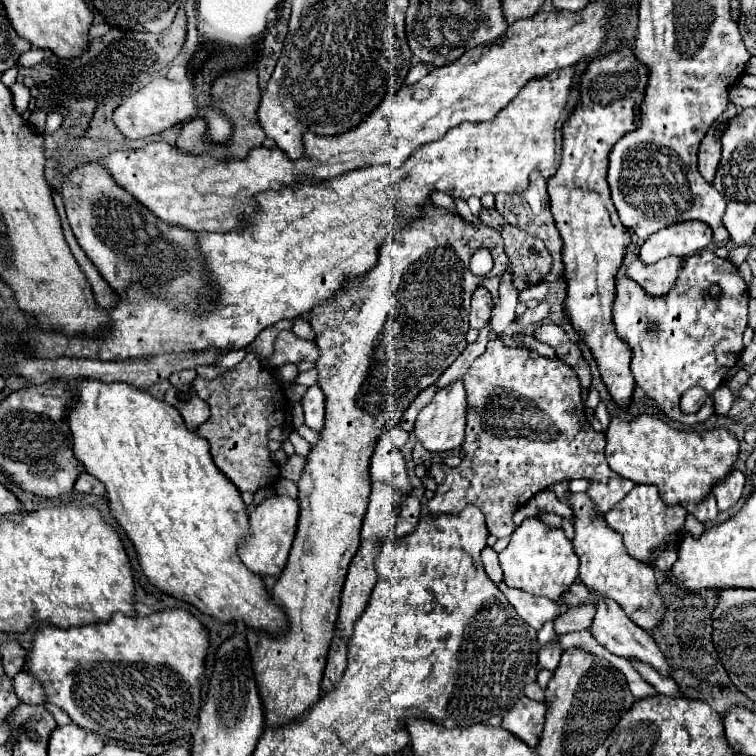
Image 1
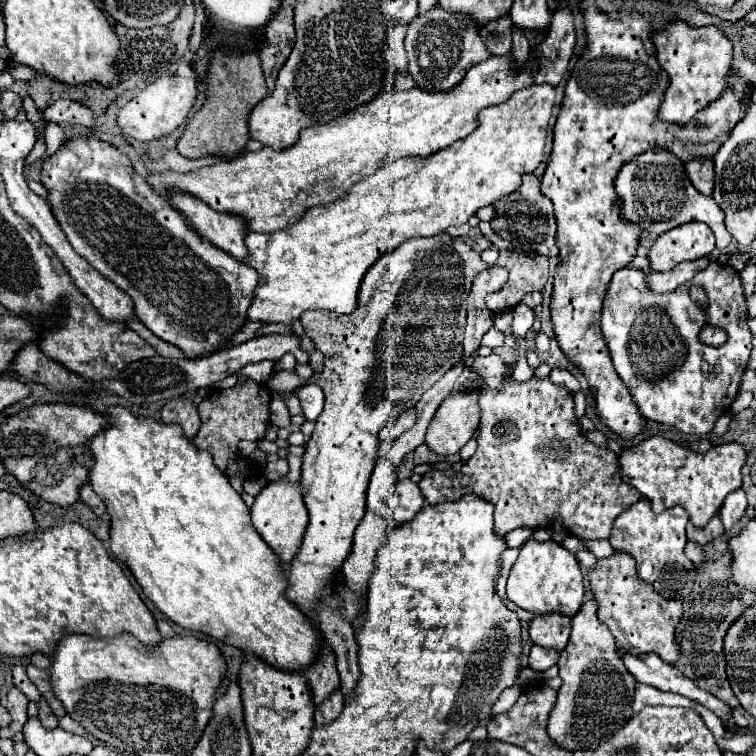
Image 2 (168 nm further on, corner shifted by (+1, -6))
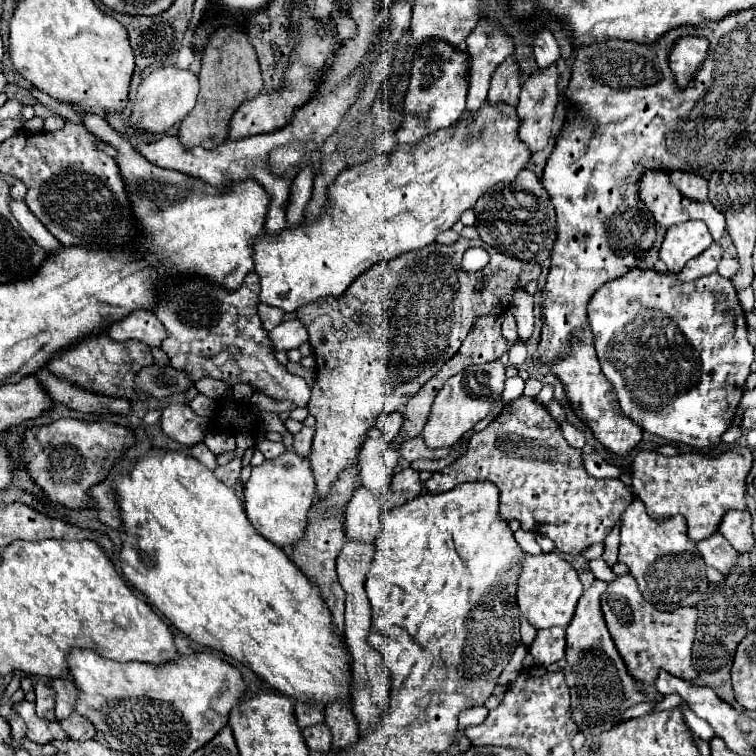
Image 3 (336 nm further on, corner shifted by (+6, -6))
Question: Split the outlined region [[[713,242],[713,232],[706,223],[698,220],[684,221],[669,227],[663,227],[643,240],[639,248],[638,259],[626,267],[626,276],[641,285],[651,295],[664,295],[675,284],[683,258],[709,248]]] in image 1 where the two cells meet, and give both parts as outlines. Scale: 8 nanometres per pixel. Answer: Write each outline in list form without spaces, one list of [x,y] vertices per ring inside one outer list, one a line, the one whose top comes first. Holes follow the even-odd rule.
[[[684,221],[663,227],[643,240],[637,255],[643,263],[654,264],[667,257],[686,258],[709,248],[713,232],[706,223]]]
[[[667,257],[654,264],[643,263],[640,258],[629,263],[626,276],[641,285],[651,295],[664,295],[675,284],[683,258]]]

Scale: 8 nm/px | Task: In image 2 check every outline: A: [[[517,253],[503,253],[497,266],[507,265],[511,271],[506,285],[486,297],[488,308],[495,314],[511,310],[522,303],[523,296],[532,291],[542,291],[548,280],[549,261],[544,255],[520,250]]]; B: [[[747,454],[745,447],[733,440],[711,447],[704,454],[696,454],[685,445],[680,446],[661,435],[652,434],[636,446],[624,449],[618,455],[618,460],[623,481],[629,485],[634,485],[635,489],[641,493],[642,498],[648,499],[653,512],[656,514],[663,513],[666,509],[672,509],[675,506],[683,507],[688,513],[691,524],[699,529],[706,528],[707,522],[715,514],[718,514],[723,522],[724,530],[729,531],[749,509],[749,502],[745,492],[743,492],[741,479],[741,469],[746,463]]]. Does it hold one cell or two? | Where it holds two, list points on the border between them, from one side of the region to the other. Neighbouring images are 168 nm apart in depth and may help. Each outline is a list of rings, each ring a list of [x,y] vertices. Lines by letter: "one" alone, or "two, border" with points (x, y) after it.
A: one
B: two, border (741, 488), (739, 487), (734, 490), (725, 498), (718, 513)

